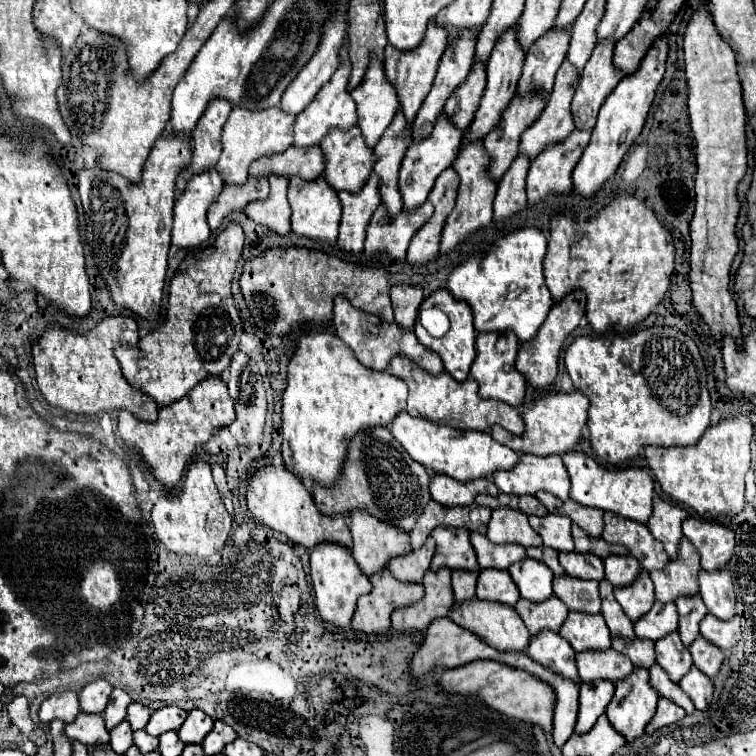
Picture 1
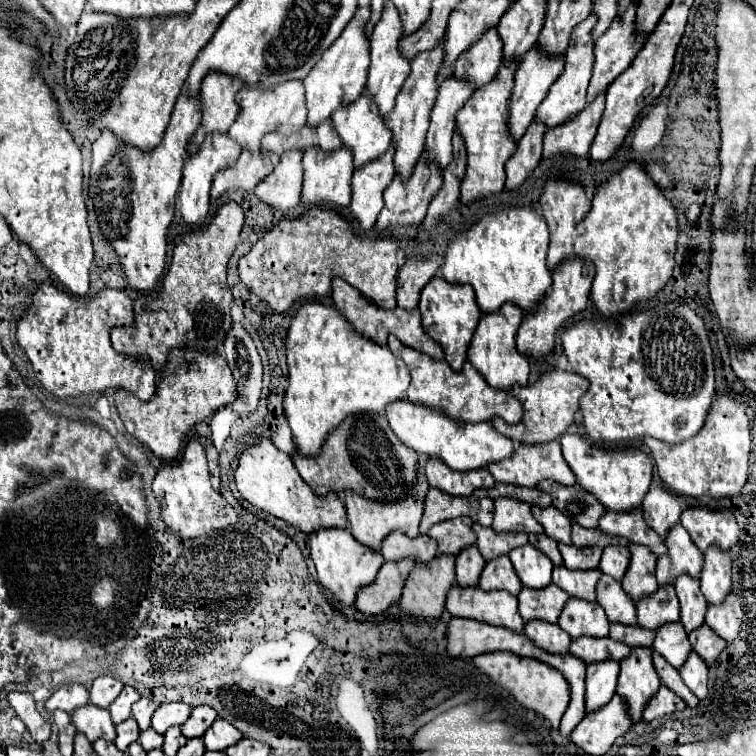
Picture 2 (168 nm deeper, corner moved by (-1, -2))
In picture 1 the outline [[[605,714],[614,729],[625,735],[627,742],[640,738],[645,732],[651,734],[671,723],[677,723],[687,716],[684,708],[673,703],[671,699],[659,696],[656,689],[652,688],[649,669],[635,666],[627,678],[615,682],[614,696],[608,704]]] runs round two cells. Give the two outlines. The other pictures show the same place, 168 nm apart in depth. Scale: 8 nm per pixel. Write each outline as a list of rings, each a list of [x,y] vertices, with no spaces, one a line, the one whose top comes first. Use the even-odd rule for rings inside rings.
[[[634,666],[627,678],[615,682],[614,696],[605,714],[614,729],[629,742],[645,733],[656,712],[658,698],[650,682],[649,669]]]
[[[659,696],[656,712],[652,716],[650,722],[648,722],[645,732],[646,734],[651,734],[657,729],[661,729],[671,723],[681,721],[681,719],[685,716],[687,716],[687,714],[684,708],[673,703],[673,700],[671,699],[665,699],[664,697]]]

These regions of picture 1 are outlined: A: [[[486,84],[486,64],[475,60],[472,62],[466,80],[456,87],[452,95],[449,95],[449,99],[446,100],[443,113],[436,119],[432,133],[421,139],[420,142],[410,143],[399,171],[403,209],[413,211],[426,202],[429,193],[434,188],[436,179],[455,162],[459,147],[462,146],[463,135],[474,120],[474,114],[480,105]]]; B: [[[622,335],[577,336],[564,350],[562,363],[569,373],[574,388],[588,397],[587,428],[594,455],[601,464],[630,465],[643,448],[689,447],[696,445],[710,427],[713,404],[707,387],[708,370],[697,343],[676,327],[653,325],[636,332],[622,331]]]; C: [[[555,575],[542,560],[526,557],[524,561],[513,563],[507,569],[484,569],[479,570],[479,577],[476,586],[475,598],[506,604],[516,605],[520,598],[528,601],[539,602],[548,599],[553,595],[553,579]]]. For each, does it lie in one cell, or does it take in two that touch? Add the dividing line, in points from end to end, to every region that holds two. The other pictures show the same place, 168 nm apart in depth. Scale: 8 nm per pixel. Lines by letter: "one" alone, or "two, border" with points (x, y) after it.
A: two, border (443, 112), (452, 122), (464, 132)
B: one
C: two, border (507, 570), (517, 586), (521, 597)

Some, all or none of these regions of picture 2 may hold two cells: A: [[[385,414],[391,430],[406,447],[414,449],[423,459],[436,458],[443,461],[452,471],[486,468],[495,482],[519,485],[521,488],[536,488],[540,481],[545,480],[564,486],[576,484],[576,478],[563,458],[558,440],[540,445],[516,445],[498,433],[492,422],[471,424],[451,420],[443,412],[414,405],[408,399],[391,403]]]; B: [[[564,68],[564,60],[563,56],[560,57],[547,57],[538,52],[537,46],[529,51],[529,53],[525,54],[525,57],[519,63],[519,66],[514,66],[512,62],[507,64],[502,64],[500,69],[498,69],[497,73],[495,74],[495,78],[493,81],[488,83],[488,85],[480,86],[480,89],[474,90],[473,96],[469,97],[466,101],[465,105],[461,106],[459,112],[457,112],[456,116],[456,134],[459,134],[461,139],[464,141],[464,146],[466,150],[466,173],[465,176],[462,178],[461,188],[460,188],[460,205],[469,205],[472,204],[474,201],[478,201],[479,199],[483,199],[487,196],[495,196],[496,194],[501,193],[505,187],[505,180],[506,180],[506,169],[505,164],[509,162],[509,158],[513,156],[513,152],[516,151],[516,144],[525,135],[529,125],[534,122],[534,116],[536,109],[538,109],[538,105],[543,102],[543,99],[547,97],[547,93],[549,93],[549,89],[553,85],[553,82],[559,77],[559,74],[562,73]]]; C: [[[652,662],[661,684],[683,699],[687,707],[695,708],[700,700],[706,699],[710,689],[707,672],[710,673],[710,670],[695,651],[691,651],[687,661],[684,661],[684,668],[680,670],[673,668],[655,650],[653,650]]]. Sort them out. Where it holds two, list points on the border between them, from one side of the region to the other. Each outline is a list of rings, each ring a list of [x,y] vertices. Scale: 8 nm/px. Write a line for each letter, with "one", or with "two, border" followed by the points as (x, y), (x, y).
A: two, border (517, 445), (507, 458), (491, 462), (486, 468)
B: two, border (517, 67), (507, 101), (506, 119), (509, 136), (515, 144)
C: two, border (679, 670), (680, 678), (699, 700)

